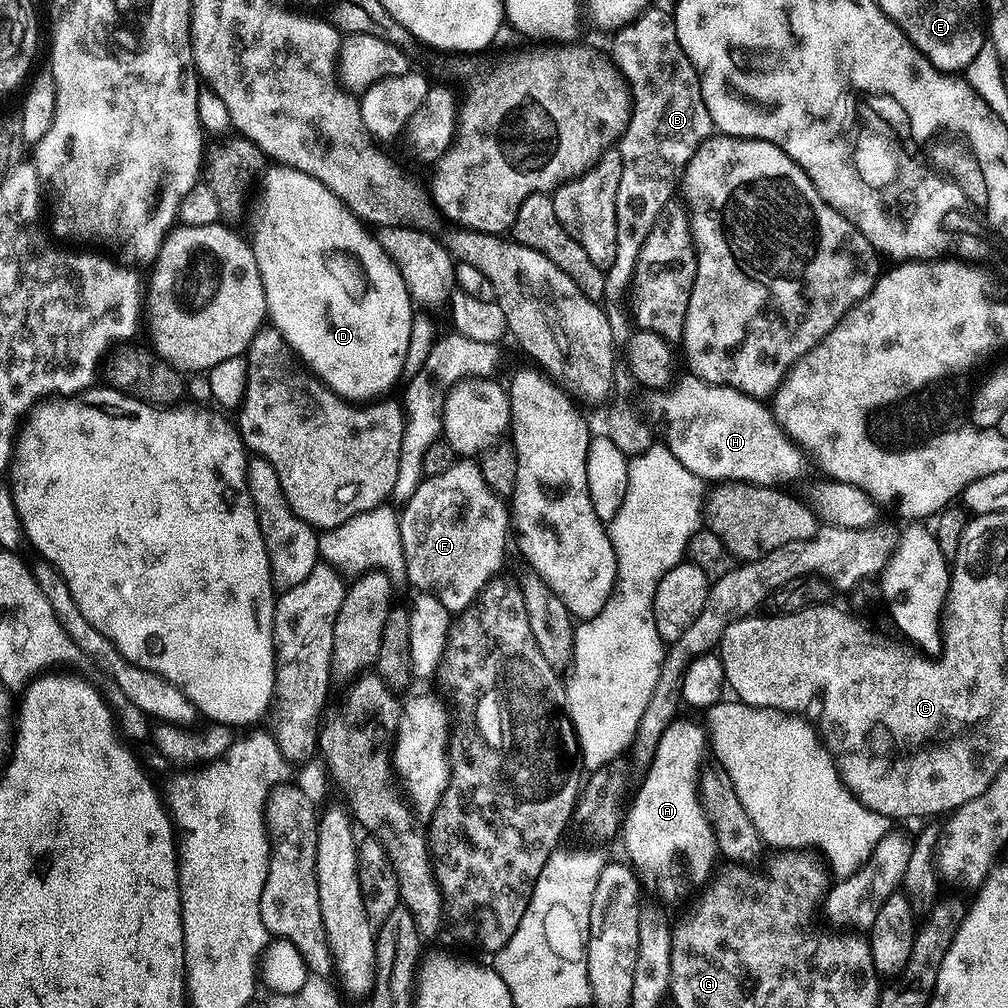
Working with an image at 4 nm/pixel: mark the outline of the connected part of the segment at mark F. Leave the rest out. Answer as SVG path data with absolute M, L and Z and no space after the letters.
M458 460L452 464L451 468L446 470L444 474L423 477L421 483L415 488L403 510L400 510L399 533L402 534L403 558L405 579L407 583L411 583L415 591L419 593L430 594L441 602L451 614L464 611L471 603L472 605L479 599L484 589L497 576L498 570L504 562L504 550L506 548L506 538L510 536L510 512L505 503L497 496L488 485L481 474L481 470L477 463L468 460Z

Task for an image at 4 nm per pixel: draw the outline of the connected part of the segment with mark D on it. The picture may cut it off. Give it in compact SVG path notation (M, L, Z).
M268 166L259 180L260 189L256 197L255 192L251 197L246 220L248 216L252 253L258 262L271 327L279 330L305 365L316 364L320 372L324 372L324 368L344 368L344 372L348 372L348 360L352 360L352 368L360 368L360 372L368 372L368 368L376 372L376 368L380 368L380 364L376 364L376 352L380 352L380 344L388 344L388 340L400 340L400 352L407 352L414 301L408 295L402 274L382 250L379 239L360 225L361 217L345 208L334 193L310 178L310 174Z

